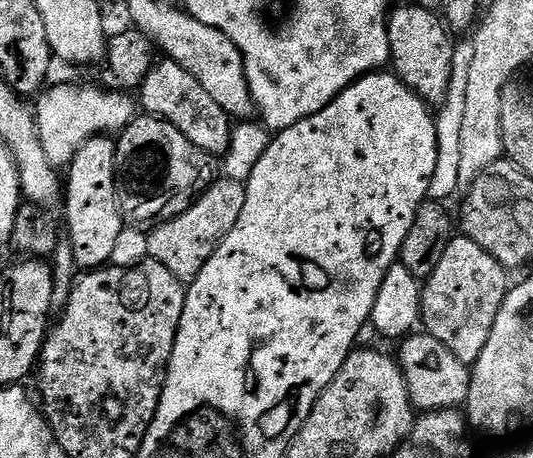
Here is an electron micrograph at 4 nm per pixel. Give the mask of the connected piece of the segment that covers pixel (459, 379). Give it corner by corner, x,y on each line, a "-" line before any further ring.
411,332
401,339
402,346
396,353
396,361
402,367
402,375
415,407
427,410
456,408
465,403
470,391
470,370
467,363
461,362
436,336
425,332

